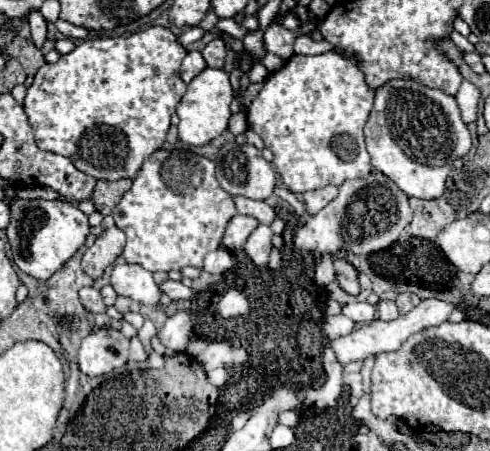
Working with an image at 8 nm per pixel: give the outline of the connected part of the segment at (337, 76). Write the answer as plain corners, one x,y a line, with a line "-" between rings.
324,52
316,56
292,56
284,62
284,66
272,72
248,108
248,124
250,128
264,140
266,148
274,154
274,166
282,176
282,182
290,192
308,192
318,190
322,186
334,184
340,186
346,178
362,178
372,172
370,154
364,146
362,128
372,110
374,92
366,84
362,70
340,56
338,52

